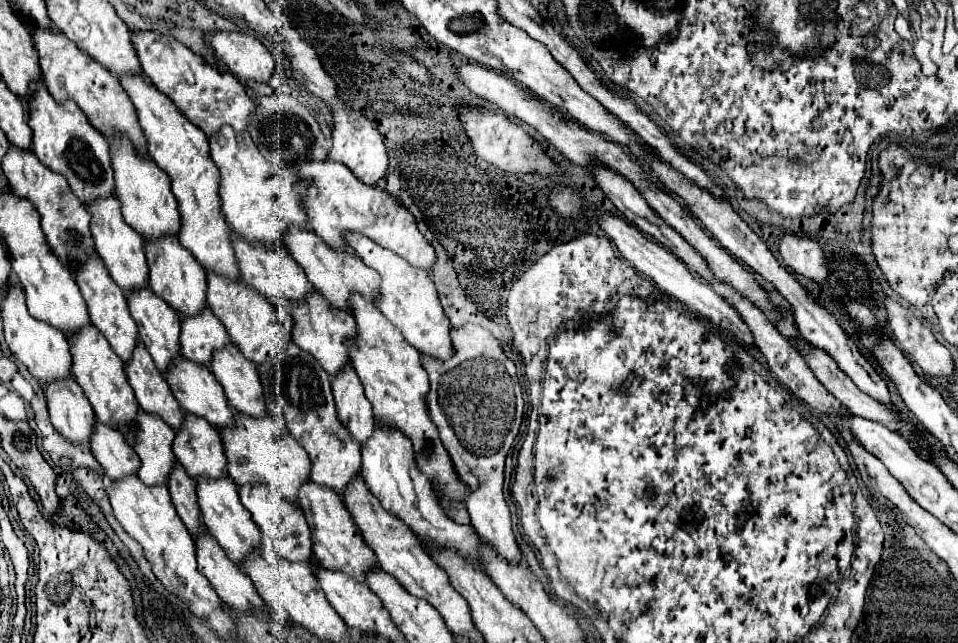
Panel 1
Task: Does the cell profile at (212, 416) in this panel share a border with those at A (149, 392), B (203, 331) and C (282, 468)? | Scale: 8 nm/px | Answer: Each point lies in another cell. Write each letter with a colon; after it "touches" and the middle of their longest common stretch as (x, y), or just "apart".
A: touches (173, 394)
B: touches (194, 362)
C: touches (230, 426)

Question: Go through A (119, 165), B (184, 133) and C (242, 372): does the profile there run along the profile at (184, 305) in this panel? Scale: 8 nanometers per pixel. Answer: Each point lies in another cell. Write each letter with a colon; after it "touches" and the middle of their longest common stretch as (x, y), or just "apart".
A: touches (162, 236)
B: touches (191, 253)
C: apart

